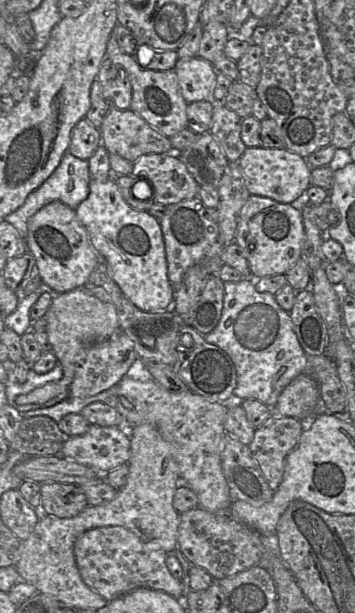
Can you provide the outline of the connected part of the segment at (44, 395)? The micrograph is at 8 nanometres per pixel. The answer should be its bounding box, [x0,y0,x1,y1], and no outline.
[16,287,120,404]

